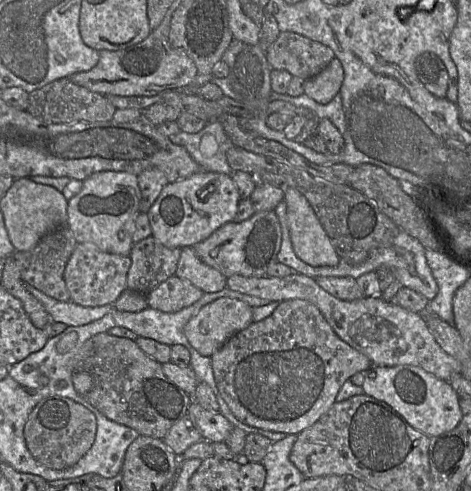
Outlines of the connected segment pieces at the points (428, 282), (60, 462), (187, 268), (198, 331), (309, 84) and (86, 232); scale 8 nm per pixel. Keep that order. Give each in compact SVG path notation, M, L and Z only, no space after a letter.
M282 200L274 209L281 228L281 245L277 254L277 262L292 268L296 273L303 274L310 278L318 277L352 277L355 280L363 274L376 272L380 267L389 268L403 287L410 288L423 295L429 302L432 301L438 293L438 285L435 281L431 269L427 264L424 246L416 238L408 235L404 231L399 231L393 242L389 246L377 248L373 250L368 258L360 264L350 264L340 259L337 266L310 266L300 260L293 251L293 246L290 240L286 203Z
M53 396L35 405L23 433L27 448L38 463L53 470L63 470L75 465L88 452L96 429L96 418L91 411L67 397Z
M193 247L181 248L175 275L187 280L204 293L219 292L226 288L227 278L215 268L205 264Z
M218 298L191 317L183 328L190 345L202 356L211 357L231 336L252 322L253 308L232 298Z
M334 57L324 70L305 81L304 94L319 104L328 104L340 92L343 78L343 66Z
M96 172L83 181L81 191L68 200L67 227L78 243L88 243L100 250L129 256L132 235L140 213L141 192L137 175L128 172Z

